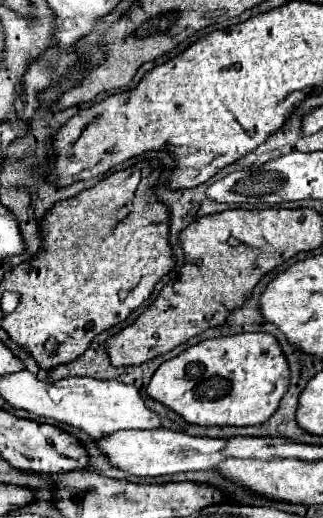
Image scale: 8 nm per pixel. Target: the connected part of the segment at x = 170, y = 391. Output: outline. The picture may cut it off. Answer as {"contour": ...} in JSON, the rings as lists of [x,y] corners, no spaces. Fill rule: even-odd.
{"contour":[[[240,333],[230,337],[218,337],[218,339],[206,339],[198,345],[192,345],[184,349],[178,357],[164,361],[156,373],[150,379],[150,385],[146,393],[176,411],[184,417],[186,423],[192,425],[260,425],[272,417],[276,411],[276,405],[280,405],[280,399],[288,391],[290,385],[290,373],[288,373],[288,361],[284,357],[284,351],[278,343],[278,339],[270,333]]]}

